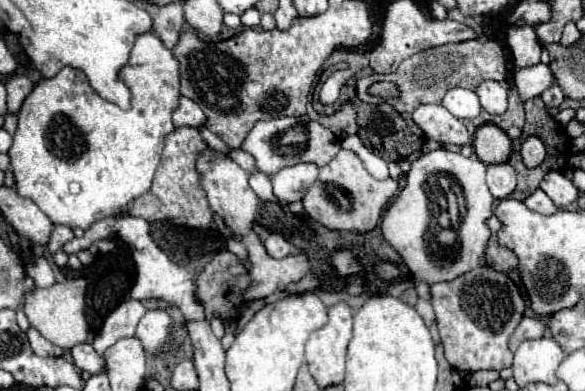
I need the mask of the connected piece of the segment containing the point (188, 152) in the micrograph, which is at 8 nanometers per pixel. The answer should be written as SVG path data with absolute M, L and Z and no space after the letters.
M179 127L171 131L165 137L165 149L161 157L161 165L157 167L155 179L151 189L137 197L131 207L129 215L141 217L147 221L159 221L159 219L169 219L177 225L187 225L187 227L201 227L207 229L213 221L213 211L209 209L207 197L199 185L199 175L195 171L195 157L205 149L205 143L195 127Z

